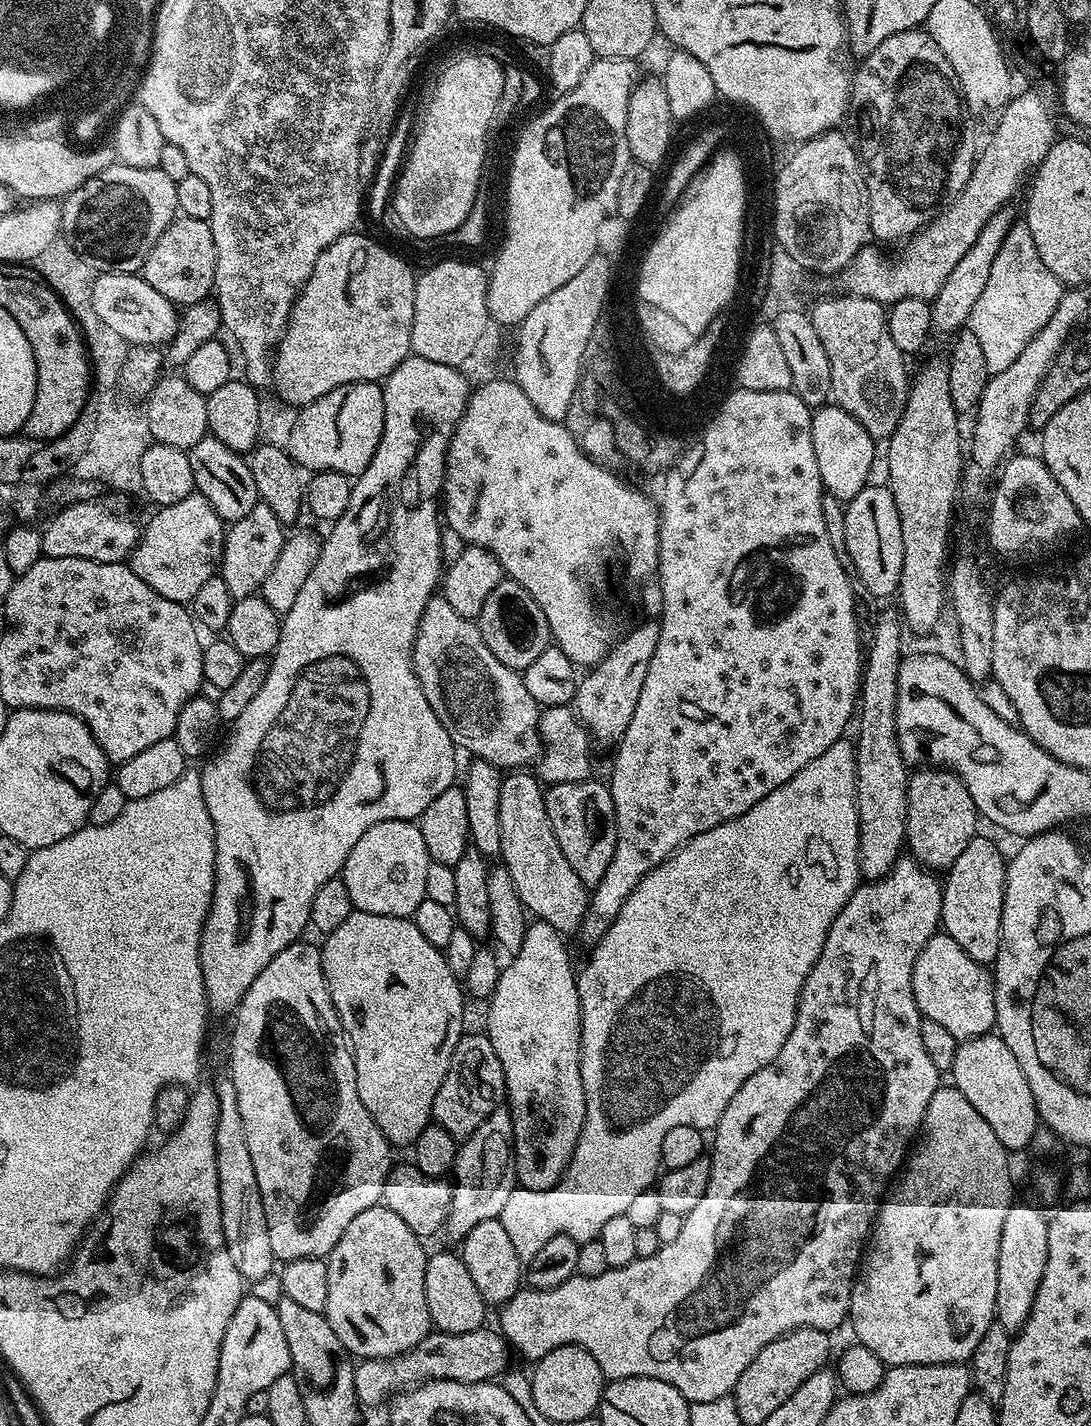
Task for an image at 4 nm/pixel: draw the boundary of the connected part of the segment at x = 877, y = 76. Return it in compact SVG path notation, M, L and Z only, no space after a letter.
M913 30L911 32L899 32L890 38L886 38L886 42L882 42L875 48L869 56L863 57L860 69L855 69L854 75L850 80L850 108L856 112L856 124L860 127L860 144L858 140L858 155L862 165L864 181L868 187L868 201L870 202L870 226L872 227L871 235L876 236L886 243L892 244L895 240L899 242L907 241L932 223L932 219L939 216L949 204L954 202L954 198L958 198L958 194L966 186L966 182L972 176L972 167L976 165L976 157L978 155L977 145L972 145L972 124L968 120L964 120L964 112L966 113L966 105L964 103L964 93L960 91L960 83L958 82L958 74L954 74L954 66L950 66L950 62L946 62L946 54L942 54L942 50L933 42L931 36L924 30Z

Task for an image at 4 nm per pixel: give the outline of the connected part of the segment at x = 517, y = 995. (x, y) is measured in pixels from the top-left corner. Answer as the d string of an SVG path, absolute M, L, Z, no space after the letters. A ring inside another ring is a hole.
M533 919L526 930L526 938L522 946L511 957L512 960L500 972L496 985L492 988L492 1001L488 1004L488 1029L486 1035L490 1046L494 1046L494 1054L498 1054L498 1062L502 1062L504 1075L504 1091L506 1093L506 1107L512 1115L512 1129L514 1142L512 1150L516 1158L516 1183L519 1187L530 1190L550 1190L568 1169L570 1158L574 1154L574 1146L582 1134L582 1126L586 1118L586 1094L582 1086L582 1070L580 1069L580 995L576 989L577 969L572 969L572 956L564 945L565 933L554 930L545 920Z

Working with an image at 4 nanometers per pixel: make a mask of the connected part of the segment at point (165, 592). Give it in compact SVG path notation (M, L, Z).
M191 492L182 502L174 502L165 508L157 507L156 513L145 523L142 528L140 541L136 543L136 548L130 557L130 567L150 590L162 594L162 598L170 598L170 602L178 602L187 605L198 594L199 588L205 584L212 576L217 575L222 550L224 549L224 533L226 531L225 521L214 514L214 506L202 498L200 492Z

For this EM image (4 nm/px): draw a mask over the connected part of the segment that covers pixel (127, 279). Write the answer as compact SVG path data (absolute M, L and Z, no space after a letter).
M130 272L99 273L93 286L93 304L99 317L102 318L115 333L119 333L119 337L124 338L129 346L134 344L167 346L174 338L174 334L180 325L177 305L171 304L166 298L162 298L162 294L158 294L158 290L154 290L154 286L150 286L150 282L146 282L143 275L140 274Z

